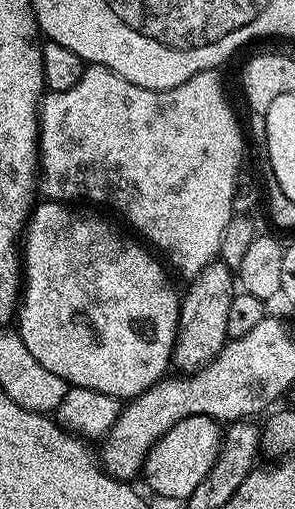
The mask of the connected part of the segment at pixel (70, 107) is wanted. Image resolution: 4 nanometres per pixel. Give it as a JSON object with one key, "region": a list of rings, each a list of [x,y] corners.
{"region":[[[91,64],[84,69],[81,80],[77,80],[73,88],[65,88],[65,92],[44,93],[43,101],[39,104],[39,173],[37,175],[37,186],[42,197],[53,202],[68,204],[78,203],[78,198],[88,198],[89,201],[100,202],[103,206],[112,206],[136,230],[134,233],[148,247],[154,248],[162,255],[172,271],[175,269],[177,273],[184,274],[184,279],[187,280],[197,277],[209,263],[216,261],[221,236],[225,236],[225,228],[233,217],[233,192],[235,185],[241,180],[239,169],[243,166],[243,130],[235,119],[235,110],[231,107],[226,92],[223,91],[223,82],[219,79],[219,73],[218,69],[199,70],[193,76],[189,76],[185,84],[177,84],[177,88],[150,90],[129,84],[129,80],[117,76],[117,72],[109,68]]]}

